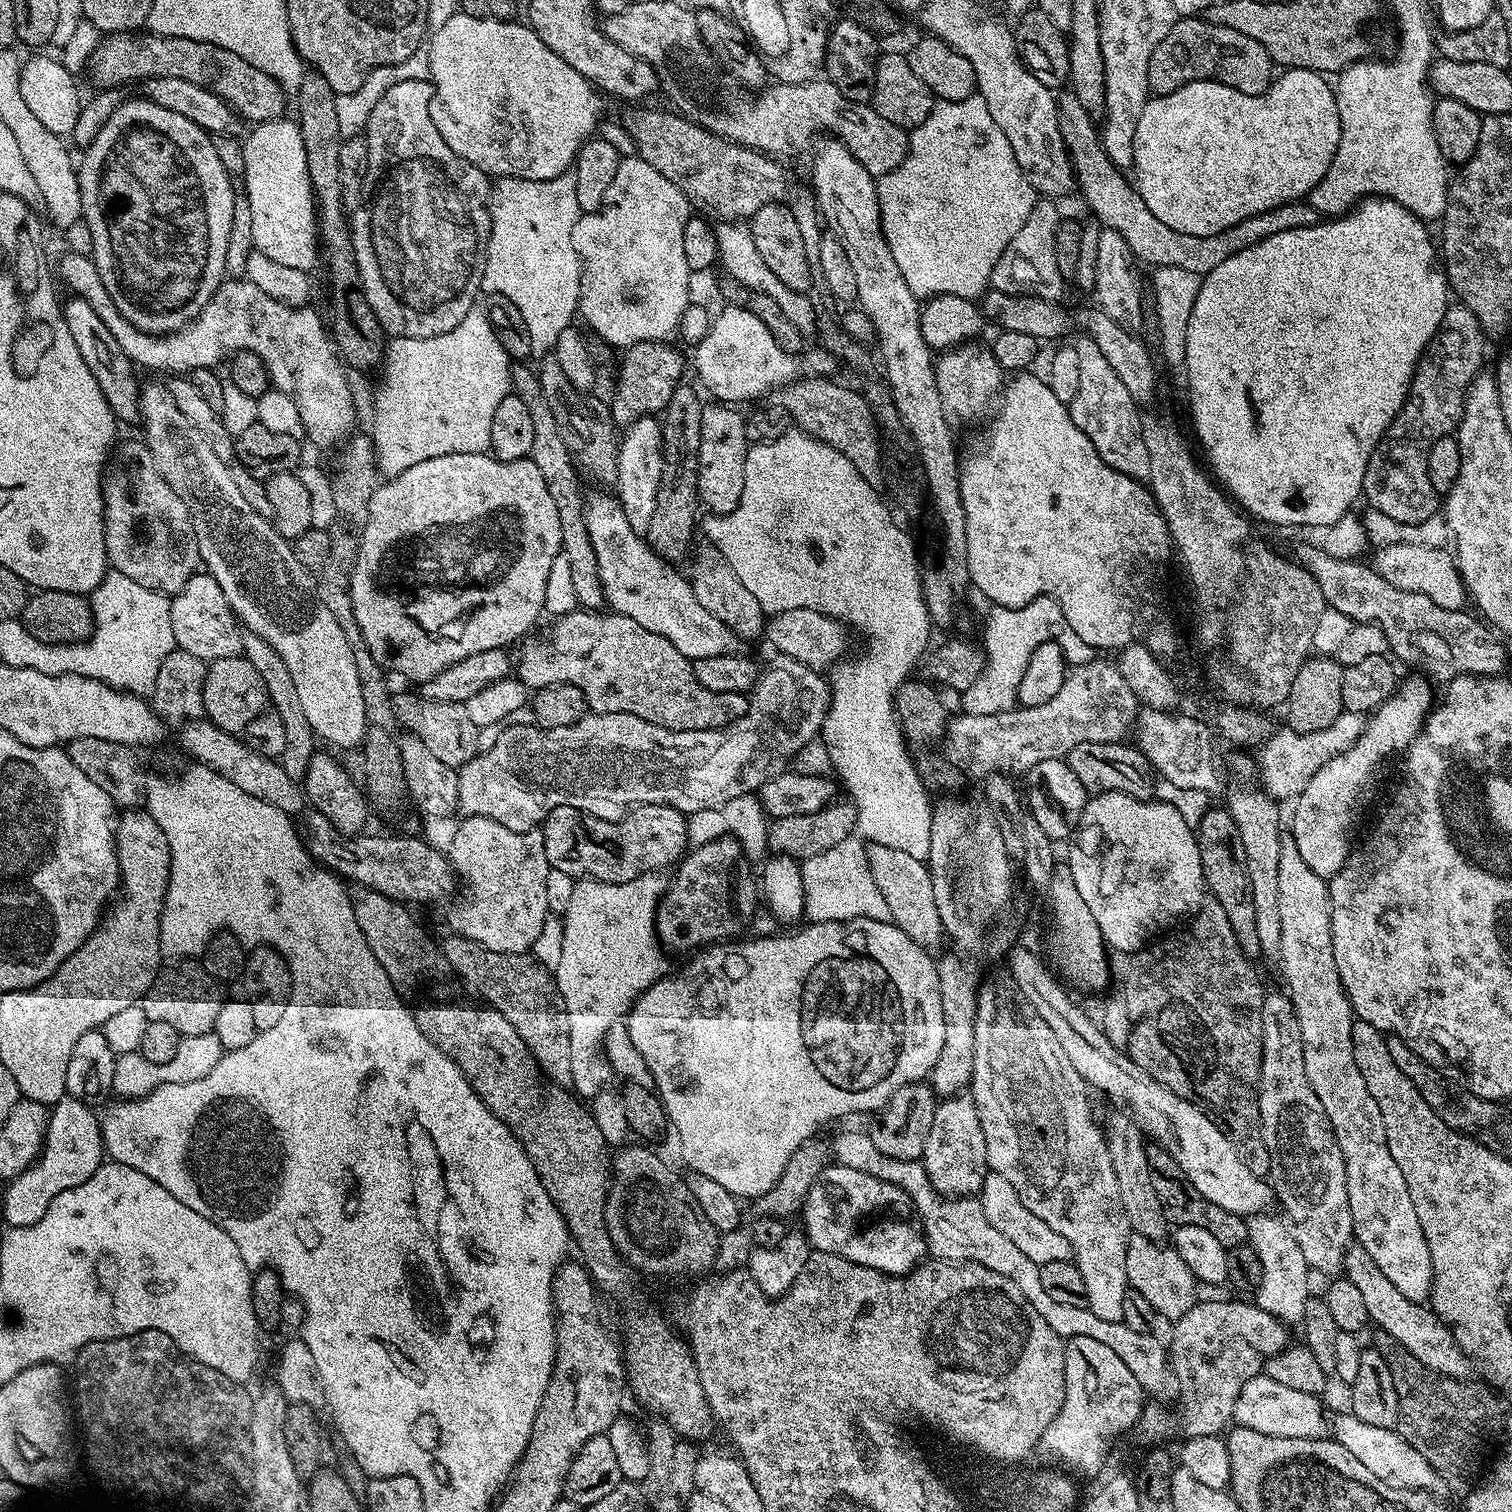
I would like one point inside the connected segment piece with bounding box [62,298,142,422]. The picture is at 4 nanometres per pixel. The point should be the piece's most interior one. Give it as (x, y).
(114, 371)

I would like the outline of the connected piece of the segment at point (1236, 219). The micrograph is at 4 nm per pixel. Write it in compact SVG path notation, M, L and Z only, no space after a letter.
M1289 68L1281 71L1273 79L1272 85L1260 96L1242 94L1230 86L1220 84L1217 80L1199 80L1190 82L1178 90L1174 90L1165 96L1153 95L1152 101L1140 112L1140 117L1134 123L1132 134L1132 145L1134 154L1132 155L1131 171L1136 172L1134 187L1140 192L1143 202L1150 208L1150 213L1154 214L1159 221L1164 222L1170 229L1181 231L1182 234L1210 236L1222 234L1230 230L1231 227L1238 226L1248 218L1254 218L1266 211L1282 207L1284 204L1294 204L1303 201L1309 192L1321 187L1325 182L1324 175L1333 171L1338 160L1340 150L1340 136L1344 132L1342 123L1342 109L1338 103L1337 93L1327 84L1325 77L1319 72L1312 72L1309 68Z

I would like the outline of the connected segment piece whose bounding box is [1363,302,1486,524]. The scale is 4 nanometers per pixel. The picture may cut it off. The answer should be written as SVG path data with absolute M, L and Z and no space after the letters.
M1460 302L1449 303L1438 330L1432 335L1432 341L1424 348L1419 362L1416 363L1416 372L1412 375L1412 384L1408 388L1408 396L1404 399L1403 406L1390 422L1384 437L1376 444L1370 462L1366 466L1363 495L1366 500L1368 496L1369 502L1372 503L1369 505L1375 511L1404 524L1420 524L1423 520L1431 520L1437 515L1442 500L1430 482L1428 473L1430 446L1434 446L1438 438L1453 435L1457 431L1463 416L1468 388L1482 368L1480 363L1484 360L1484 336L1486 336L1485 329L1481 328L1480 320L1472 313L1471 308Z

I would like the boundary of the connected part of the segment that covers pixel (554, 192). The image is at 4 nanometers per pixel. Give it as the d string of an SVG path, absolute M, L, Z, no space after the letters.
M572 174L549 180L499 177L490 188L488 213L492 219L492 229L488 239L483 291L497 292L497 297L518 306L522 310L522 316L526 318L526 324L532 331L537 347L551 349L558 334L562 334L562 330L566 330L573 323L572 315L577 315L582 295L582 265L572 241L574 226L582 215L580 196L576 193L576 180Z

